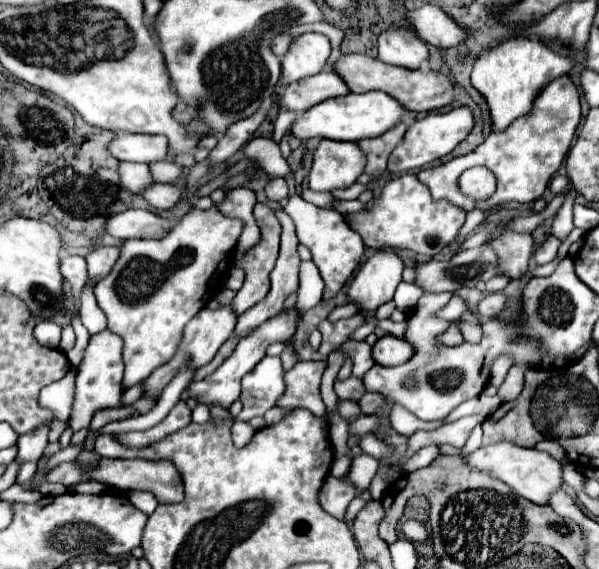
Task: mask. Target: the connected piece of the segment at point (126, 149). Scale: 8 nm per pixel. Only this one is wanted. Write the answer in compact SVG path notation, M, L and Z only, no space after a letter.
M116 133L112 143L108 145L110 155L118 161L136 161L136 163L152 163L166 159L168 141L162 135L132 135L132 133Z

